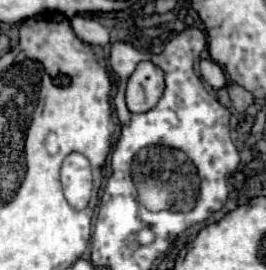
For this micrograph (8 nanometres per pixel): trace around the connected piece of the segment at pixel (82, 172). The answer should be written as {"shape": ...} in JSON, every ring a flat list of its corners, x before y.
{"shape":[[68,154,64,158,62,170,62,188,66,200,72,204,76,210,84,210,88,200,90,200,90,190,92,190,92,178,90,178,90,164,86,156,82,154]]}

